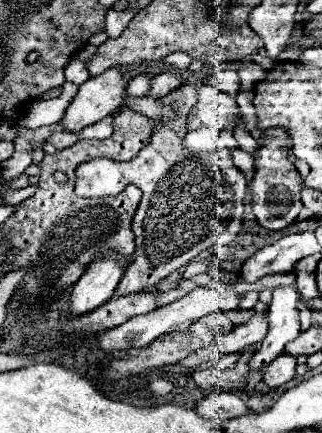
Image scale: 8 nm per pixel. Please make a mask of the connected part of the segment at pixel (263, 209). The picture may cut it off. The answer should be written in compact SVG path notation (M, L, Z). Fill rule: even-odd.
M265 130L259 138L259 148L255 150L253 158L255 158L255 174L251 178L249 190L251 190L251 210L257 218L257 222L263 228L269 230L283 230L287 226L291 226L301 208L301 190L303 190L303 178L297 172L297 168L293 166L293 162L289 160L291 154L291 136L287 134L287 130Z

